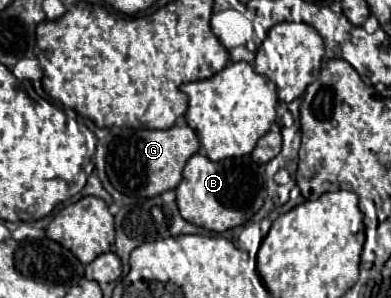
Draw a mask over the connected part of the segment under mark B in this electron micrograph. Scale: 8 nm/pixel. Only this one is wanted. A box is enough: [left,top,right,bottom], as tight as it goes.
[175,152,263,232]

